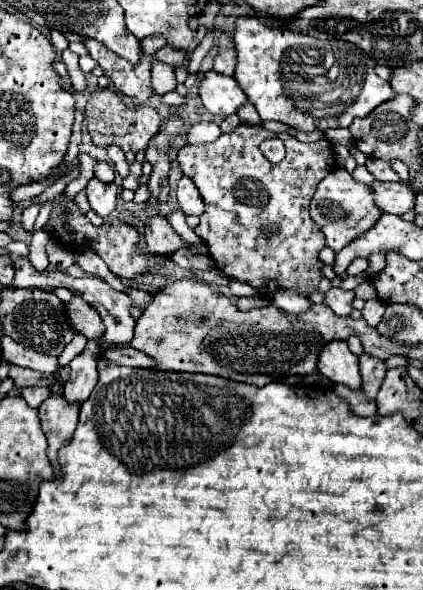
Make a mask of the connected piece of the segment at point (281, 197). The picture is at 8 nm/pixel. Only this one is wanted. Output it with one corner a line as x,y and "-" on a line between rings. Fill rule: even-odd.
240,124
234,132
222,134
214,142
182,146
178,150
178,162
182,174
194,180
206,204
206,210
200,216
200,224
194,228
194,232
206,240
210,256
220,272
224,272
230,280
250,284
260,294
274,294
278,290
290,290
294,294
318,292
318,284
324,278
324,262
318,258
318,254
326,246
326,240
322,238
322,230
318,230
310,218
310,198
314,196
314,190
322,178
326,178
336,164
336,154
328,140
304,144
286,132
276,134
264,130
262,126
-
274,136
280,136
286,144
286,156
280,164
268,162
258,148
262,140
-
266,226
276,226
276,230
272,230
270,236
264,236

